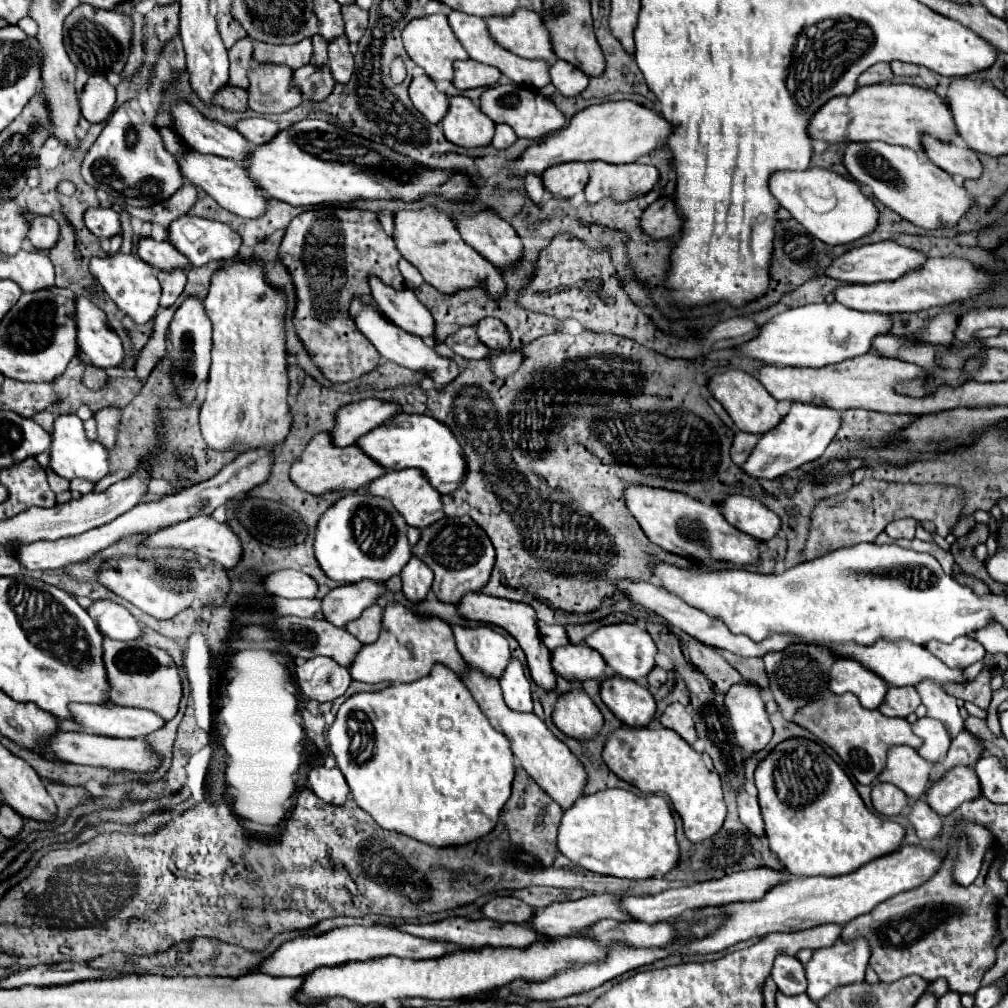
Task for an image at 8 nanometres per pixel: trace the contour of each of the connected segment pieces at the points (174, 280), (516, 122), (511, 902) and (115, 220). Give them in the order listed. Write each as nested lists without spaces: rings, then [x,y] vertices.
[[[179,268],[159,270],[157,278],[161,282],[161,306],[173,306],[185,288],[187,282],[185,272],[181,272]]]
[[[505,84],[505,86],[491,86],[481,94],[481,110],[493,120],[493,122],[505,122],[509,124],[519,138],[537,140],[547,136],[549,132],[561,130],[565,126],[563,112],[545,96],[537,94],[531,88],[519,86],[519,84]]]
[[[513,896],[493,898],[481,908],[481,914],[485,918],[491,918],[495,922],[513,922],[513,924],[527,922],[531,918],[531,912],[533,908],[527,908],[527,904],[523,904]]]
[[[89,208],[85,212],[85,226],[95,234],[95,236],[105,236],[111,238],[115,234],[121,232],[121,224],[119,224],[119,214],[111,208]]]

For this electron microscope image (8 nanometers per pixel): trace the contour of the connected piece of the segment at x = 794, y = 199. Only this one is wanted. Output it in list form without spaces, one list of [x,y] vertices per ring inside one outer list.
[[[805,168],[805,170],[779,170],[771,174],[769,190],[777,202],[791,212],[813,236],[825,244],[847,244],[863,238],[877,226],[879,212],[871,198],[867,198],[857,182],[847,180],[825,168]]]

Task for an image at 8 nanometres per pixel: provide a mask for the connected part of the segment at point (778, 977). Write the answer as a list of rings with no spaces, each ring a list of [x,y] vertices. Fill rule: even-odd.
[[[779,954],[779,956],[775,958],[771,976],[773,976],[777,988],[779,988],[781,992],[785,992],[787,996],[803,994],[805,988],[807,988],[805,968],[803,968],[803,964],[801,964],[795,956]]]

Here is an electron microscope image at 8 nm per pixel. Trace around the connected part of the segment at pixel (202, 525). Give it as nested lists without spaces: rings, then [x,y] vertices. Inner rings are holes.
[[[195,516],[191,520],[183,520],[179,524],[171,524],[167,528],[161,528],[163,534],[149,534],[139,546],[141,548],[183,548],[193,554],[199,554],[201,558],[215,560],[223,564],[225,568],[233,568],[237,560],[241,558],[241,542],[233,534],[233,530],[227,524],[221,524],[213,520],[211,516]]]

